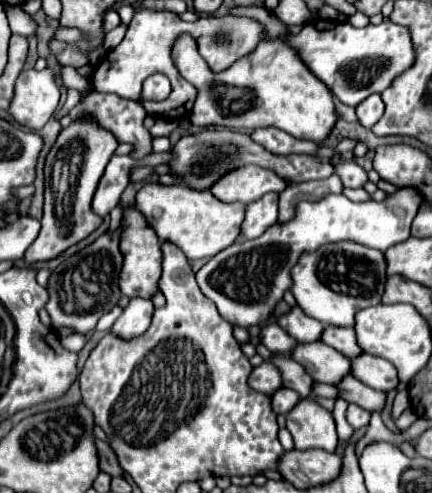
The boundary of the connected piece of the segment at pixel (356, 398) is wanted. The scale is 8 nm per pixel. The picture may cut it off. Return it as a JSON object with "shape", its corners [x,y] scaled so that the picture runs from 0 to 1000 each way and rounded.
{"shape":[[[815,761],[787,769],[778,777],[778,789],[782,789],[782,809],[801,809],[806,817],[824,817],[843,830],[852,830],[856,838],[866,834],[884,834],[889,826],[889,797],[833,777],[829,769],[819,769]]]}

